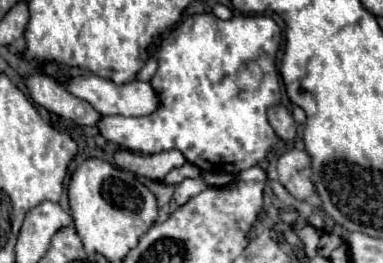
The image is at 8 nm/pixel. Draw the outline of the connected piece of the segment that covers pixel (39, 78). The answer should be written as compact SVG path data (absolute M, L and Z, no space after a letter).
M43 73L29 75L27 89L37 105L81 127L95 127L103 119L103 115L99 115L99 111L95 111L87 101L71 95L65 87Z

